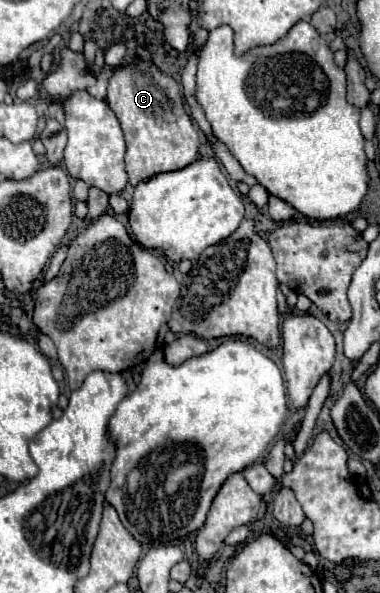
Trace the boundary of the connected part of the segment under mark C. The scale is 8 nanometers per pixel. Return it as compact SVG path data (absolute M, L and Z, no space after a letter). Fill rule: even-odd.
M134 56L130 62L118 66L110 76L108 84L108 104L116 112L116 118L122 124L124 138L126 138L126 172L130 176L130 184L136 186L140 180L146 180L160 172L172 172L188 166L200 154L200 134L196 132L190 116L184 110L184 102L180 96L178 82L160 72L152 60L144 60Z

